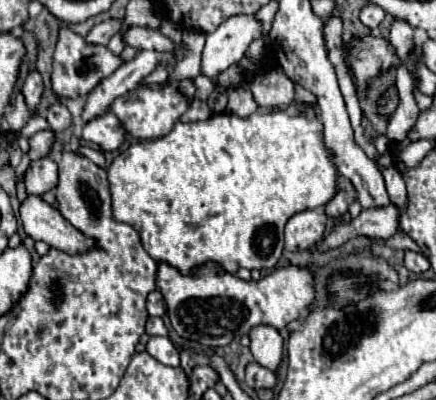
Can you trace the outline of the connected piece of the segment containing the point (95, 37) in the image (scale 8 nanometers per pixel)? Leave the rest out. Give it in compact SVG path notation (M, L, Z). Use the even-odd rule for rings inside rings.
M109 19L109 21L105 21L105 23L95 25L95 27L87 33L85 41L87 41L87 43L93 43L93 45L107 45L109 39L111 39L117 31L119 31L119 19Z

